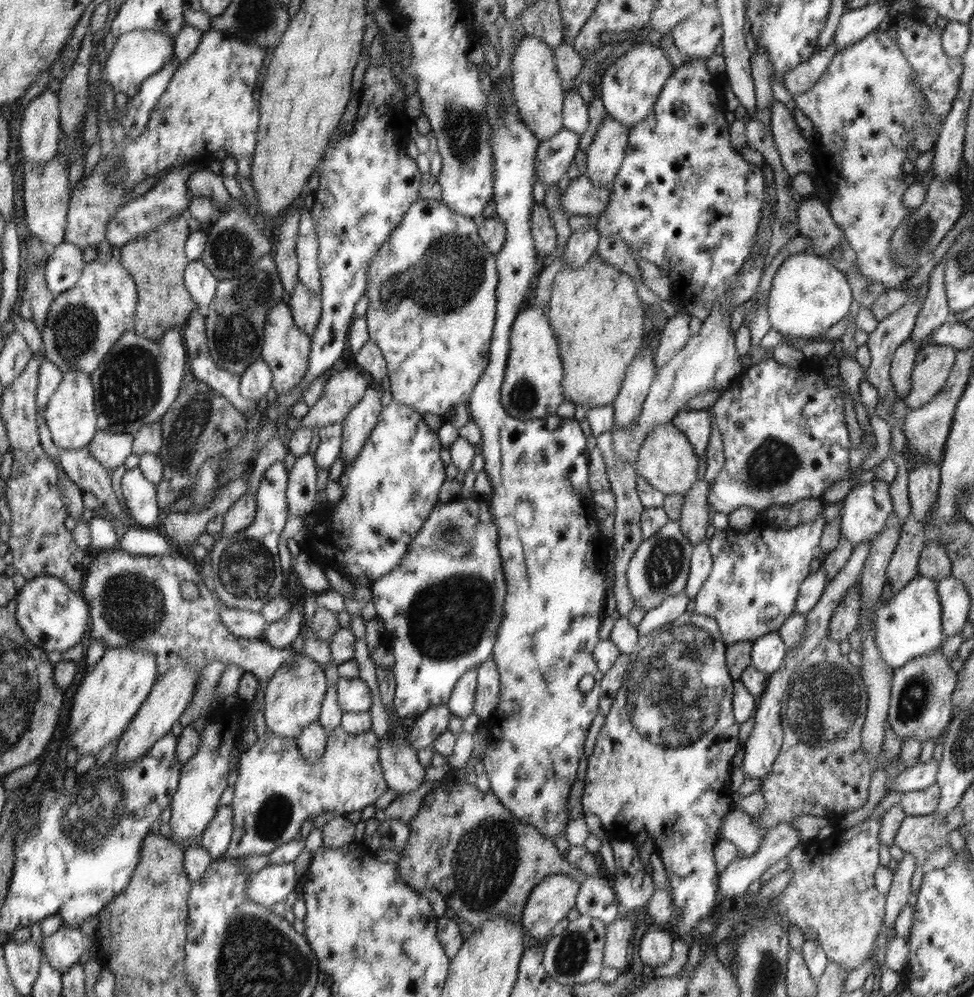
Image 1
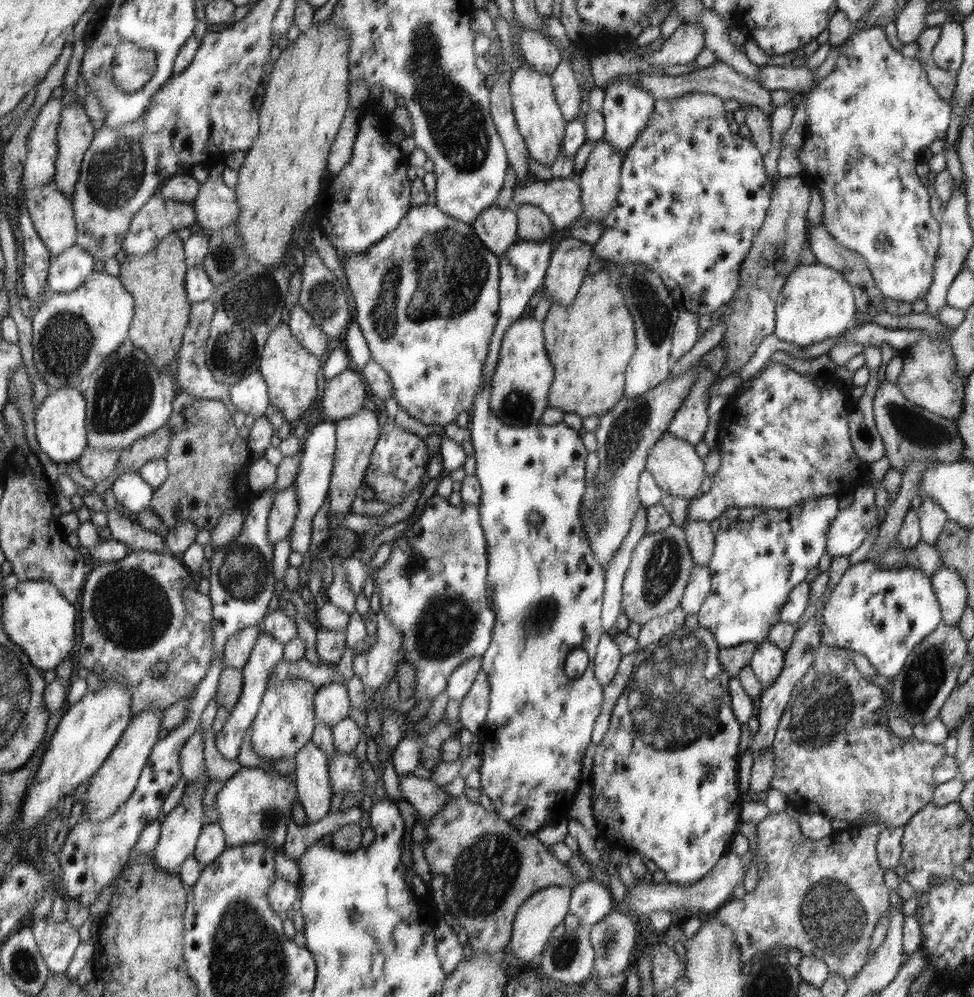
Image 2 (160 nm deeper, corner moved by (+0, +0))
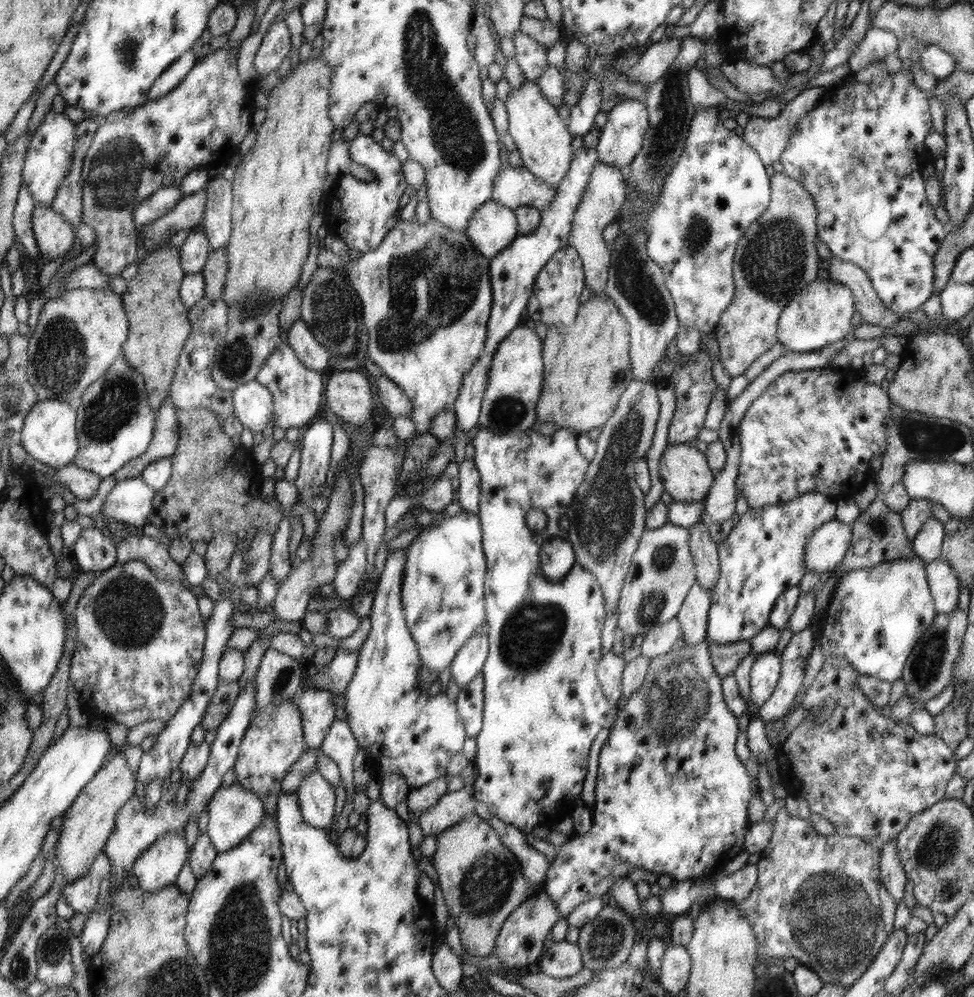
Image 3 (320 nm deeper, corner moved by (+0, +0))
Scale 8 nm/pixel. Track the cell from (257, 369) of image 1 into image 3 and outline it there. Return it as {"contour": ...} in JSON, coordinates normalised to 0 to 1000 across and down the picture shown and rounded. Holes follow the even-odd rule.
{"contour":[[[263,380],[238,392],[241,416],[259,433],[269,433],[280,418],[279,394]]]}

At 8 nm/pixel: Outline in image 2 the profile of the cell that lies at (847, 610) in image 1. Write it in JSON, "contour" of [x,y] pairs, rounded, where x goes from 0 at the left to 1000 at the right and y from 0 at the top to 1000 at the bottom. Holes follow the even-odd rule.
{"contour":[[[889,562],[876,565],[869,572],[852,596],[843,622],[844,647],[876,652],[888,658],[903,678],[916,682],[926,672],[938,649],[963,630],[963,626],[968,624],[968,619],[959,590],[956,588],[956,580],[949,574],[925,568],[918,571],[899,570],[897,565]]]}

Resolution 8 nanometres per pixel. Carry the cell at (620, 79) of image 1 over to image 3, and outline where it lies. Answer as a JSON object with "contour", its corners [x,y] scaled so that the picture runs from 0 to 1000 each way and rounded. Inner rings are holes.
{"contour":[[[634,99],[624,112],[622,125],[615,130],[616,135],[612,144],[612,149],[616,160],[620,164],[631,166],[638,172],[642,172],[646,164],[654,158],[661,144],[663,132],[666,130],[666,108],[653,99]]]}

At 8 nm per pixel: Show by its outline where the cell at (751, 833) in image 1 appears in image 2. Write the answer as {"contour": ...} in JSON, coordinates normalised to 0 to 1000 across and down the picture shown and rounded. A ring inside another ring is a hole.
{"contour":[[[807,810],[800,814],[789,815],[784,823],[775,826],[776,828],[776,843],[778,846],[779,857],[783,859],[786,864],[786,875],[780,879],[781,882],[777,883],[777,889],[771,895],[767,895],[761,902],[752,901],[746,906],[743,906],[738,912],[736,912],[736,920],[746,929],[749,930],[755,937],[755,942],[758,943],[758,947],[762,954],[762,963],[775,962],[779,958],[784,958],[787,955],[800,954],[805,952],[806,954],[813,951],[820,951],[824,959],[836,958],[842,963],[845,963],[851,971],[854,977],[861,977],[868,982],[877,982],[884,973],[888,970],[888,967],[893,963],[893,955],[897,955],[897,931],[901,927],[901,923],[910,913],[915,911],[913,906],[914,893],[908,886],[908,873],[903,869],[900,860],[900,843],[906,834],[906,828],[901,826],[894,826],[887,828],[872,828],[871,831],[864,834],[856,834],[852,836],[848,841],[842,843],[836,843],[835,840],[830,841],[820,828],[820,824],[815,822]]]}

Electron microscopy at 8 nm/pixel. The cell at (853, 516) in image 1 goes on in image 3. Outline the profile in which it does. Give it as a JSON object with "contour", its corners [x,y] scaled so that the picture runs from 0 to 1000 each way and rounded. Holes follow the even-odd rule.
{"contour":[[[853,522],[840,529],[831,540],[831,545],[828,546],[830,573],[842,576],[854,574],[873,552],[875,527]]]}

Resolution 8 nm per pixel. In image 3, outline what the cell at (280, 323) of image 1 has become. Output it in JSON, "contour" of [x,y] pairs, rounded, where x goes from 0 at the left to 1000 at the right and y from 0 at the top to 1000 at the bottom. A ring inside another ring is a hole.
{"contour":[[[293,338],[283,348],[283,352],[275,357],[262,380],[279,394],[279,421],[287,429],[306,429],[312,425],[316,426],[331,407],[331,395],[333,395],[331,377],[322,370],[310,365],[308,358],[302,354],[301,347],[298,347]]]}

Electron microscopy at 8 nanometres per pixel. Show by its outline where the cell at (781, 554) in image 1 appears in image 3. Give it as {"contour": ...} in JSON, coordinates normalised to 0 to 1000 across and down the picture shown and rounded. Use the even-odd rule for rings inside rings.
{"contour":[[[828,494],[826,496],[820,497],[817,501],[811,502],[810,505],[797,508],[786,508],[781,511],[769,510],[764,516],[760,518],[760,522],[752,529],[752,532],[747,536],[747,539],[742,544],[739,544],[736,548],[736,555],[739,556],[739,572],[740,579],[737,582],[736,589],[730,593],[731,605],[728,611],[728,616],[726,619],[726,643],[736,644],[736,645],[758,645],[765,644],[773,641],[776,637],[784,632],[784,630],[791,627],[791,620],[793,618],[794,610],[798,606],[799,600],[805,597],[808,592],[812,589],[818,589],[819,586],[825,581],[828,574],[831,572],[829,570],[829,552],[828,546],[831,545],[831,538],[839,532],[840,529],[851,525],[853,522],[858,520],[858,506],[852,504],[852,497],[848,497],[842,494]]]}

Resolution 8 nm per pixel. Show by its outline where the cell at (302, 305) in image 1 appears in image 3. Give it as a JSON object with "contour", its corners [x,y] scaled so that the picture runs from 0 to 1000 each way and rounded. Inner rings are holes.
{"contour":[[[310,320],[305,321],[291,338],[301,347],[302,354],[308,358],[310,365],[324,373],[337,373],[337,361],[342,357],[324,342],[324,338]]]}

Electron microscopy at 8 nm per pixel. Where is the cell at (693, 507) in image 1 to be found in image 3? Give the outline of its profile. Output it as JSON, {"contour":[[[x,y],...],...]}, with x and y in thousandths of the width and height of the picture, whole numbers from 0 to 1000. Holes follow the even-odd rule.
{"contour":[[[717,525],[707,530],[707,550],[710,552],[711,563],[715,564],[716,586],[729,594],[736,589],[740,579],[736,548],[729,539],[727,528]]]}

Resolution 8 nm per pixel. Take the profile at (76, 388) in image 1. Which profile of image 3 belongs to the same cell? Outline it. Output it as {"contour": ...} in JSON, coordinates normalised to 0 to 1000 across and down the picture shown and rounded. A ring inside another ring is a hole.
{"contour":[[[62,401],[39,402],[25,419],[20,445],[23,449],[41,463],[51,469],[64,469],[75,463],[80,455],[80,440],[78,440],[79,412],[74,405]]]}

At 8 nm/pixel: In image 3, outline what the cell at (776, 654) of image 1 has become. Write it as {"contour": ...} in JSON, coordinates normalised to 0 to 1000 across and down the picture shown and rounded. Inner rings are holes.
{"contour":[[[797,652],[776,656],[772,670],[773,700],[776,710],[780,710],[797,693],[802,680],[802,656]]]}

